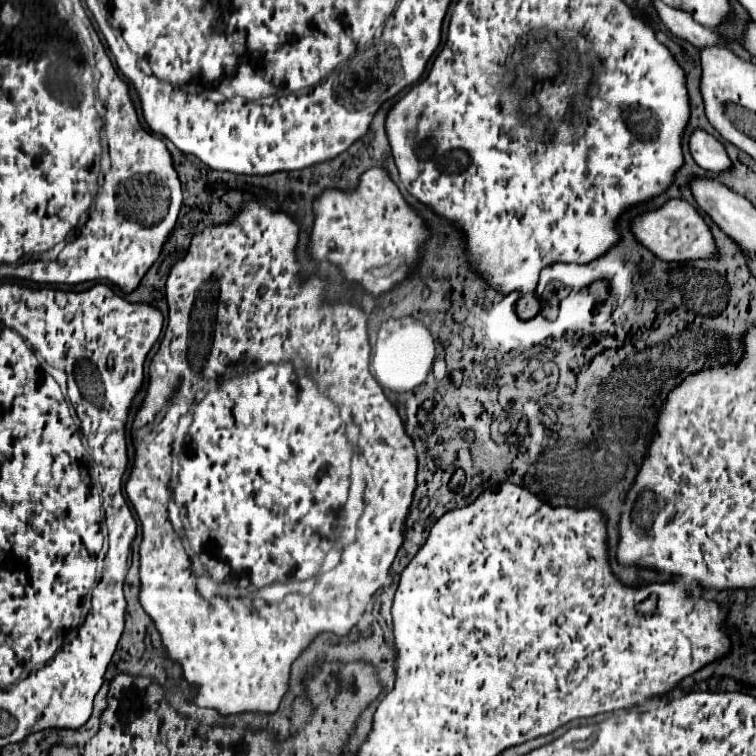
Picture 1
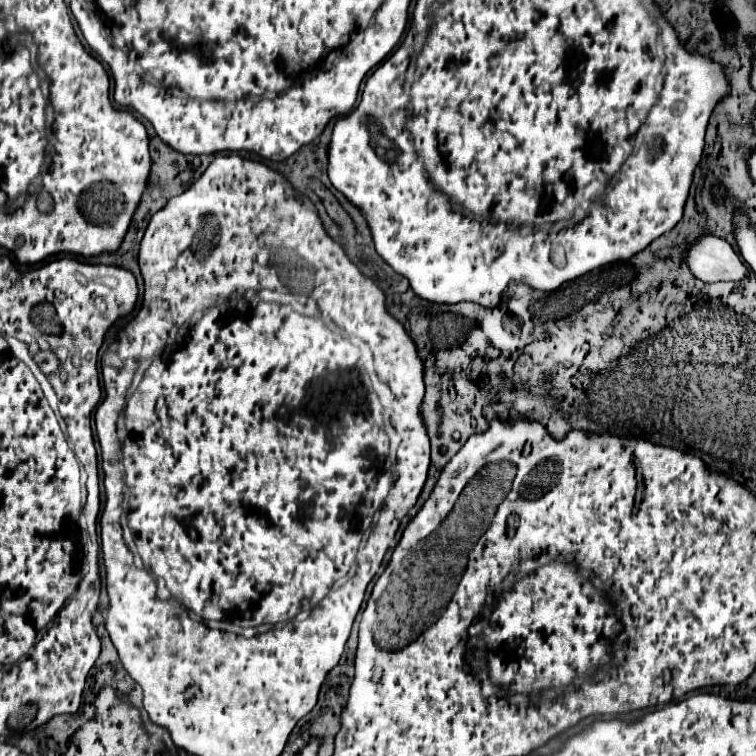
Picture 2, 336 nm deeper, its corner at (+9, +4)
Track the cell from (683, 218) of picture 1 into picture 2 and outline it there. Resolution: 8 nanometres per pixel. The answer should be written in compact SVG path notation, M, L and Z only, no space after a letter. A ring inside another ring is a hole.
M706 235L688 249L688 267L704 283L740 281L748 273L730 243L716 235Z

